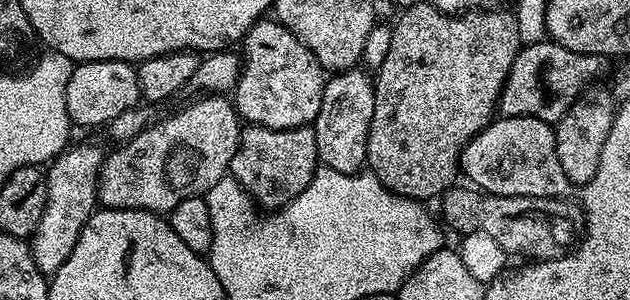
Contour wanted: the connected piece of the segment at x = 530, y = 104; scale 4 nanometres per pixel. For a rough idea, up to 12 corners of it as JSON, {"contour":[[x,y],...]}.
{"contour":[[526,44],[499,98],[503,117],[554,125],[604,60]]}

